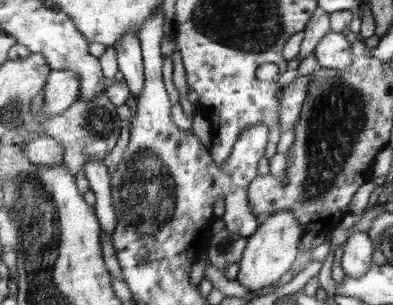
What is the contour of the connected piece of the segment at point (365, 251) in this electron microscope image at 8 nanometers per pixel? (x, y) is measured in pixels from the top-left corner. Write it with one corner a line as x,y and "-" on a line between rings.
353,232
345,242
341,254
341,267
346,276
358,278
373,264
374,241
365,232

